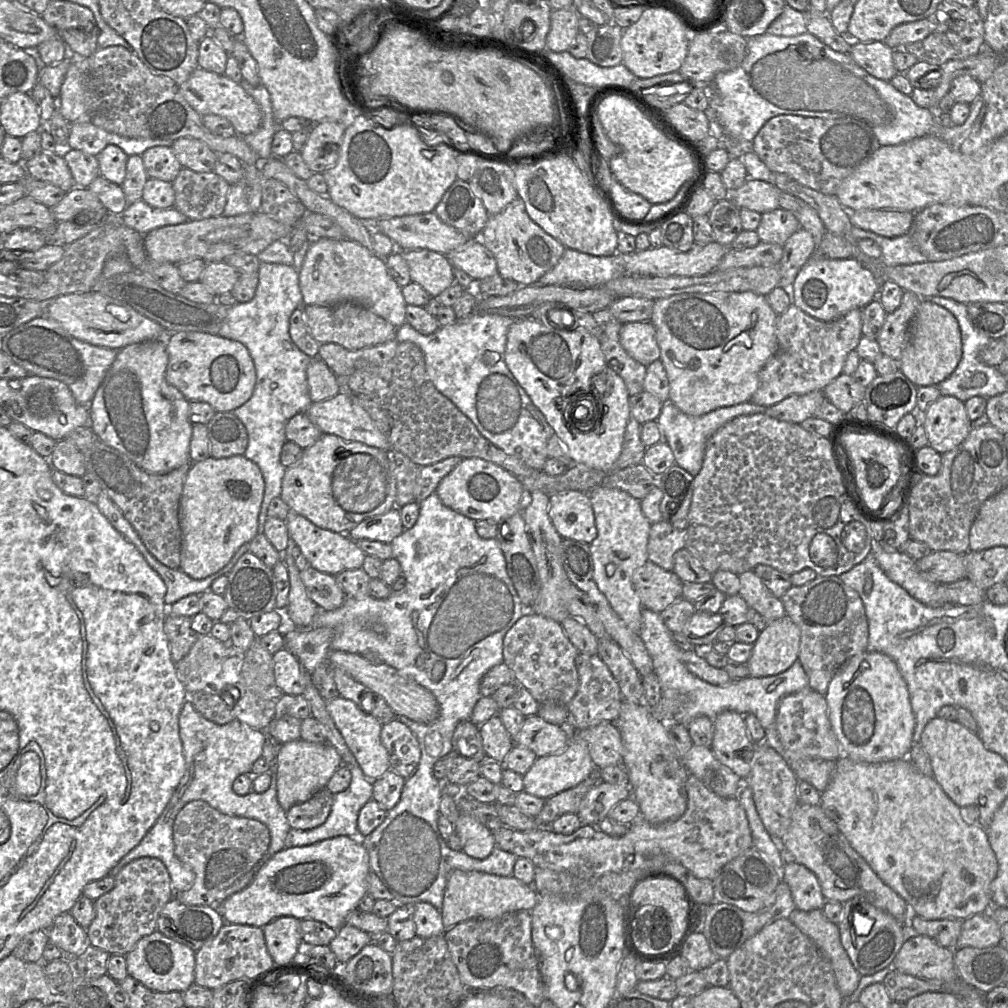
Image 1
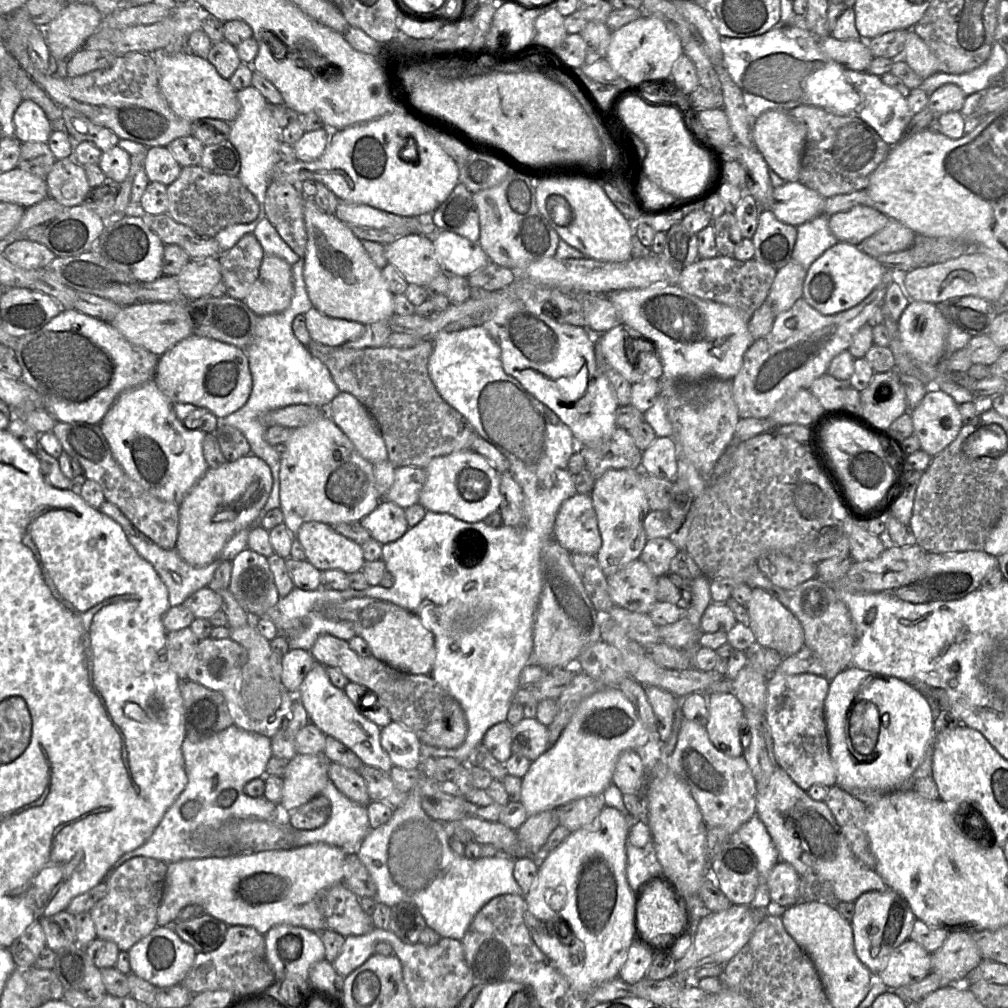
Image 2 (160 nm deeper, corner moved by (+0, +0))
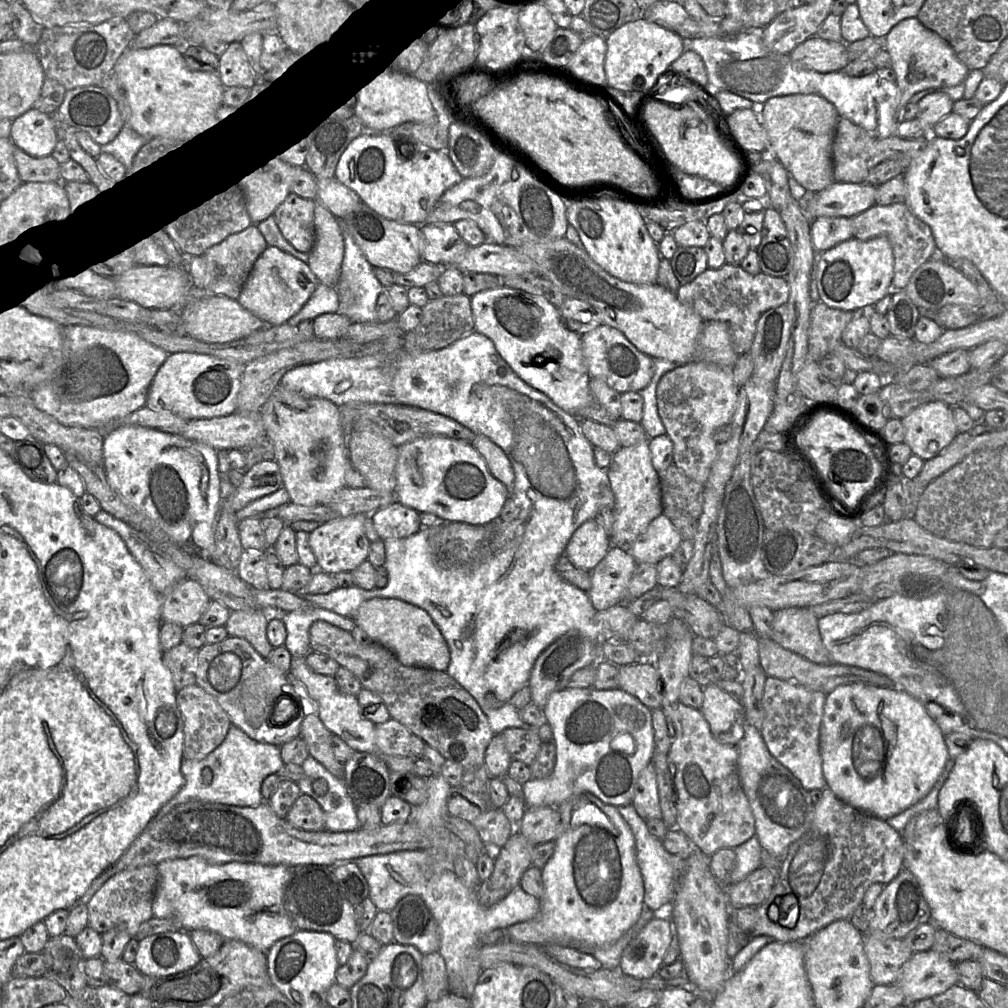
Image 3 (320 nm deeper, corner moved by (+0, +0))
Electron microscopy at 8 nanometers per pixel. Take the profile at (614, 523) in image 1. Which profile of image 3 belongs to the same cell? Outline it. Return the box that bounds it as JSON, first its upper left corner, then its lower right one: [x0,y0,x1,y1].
[607,440,662,553]

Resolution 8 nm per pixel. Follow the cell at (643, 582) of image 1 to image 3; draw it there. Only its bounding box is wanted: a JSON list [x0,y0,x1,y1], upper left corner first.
[587,546,637,611]

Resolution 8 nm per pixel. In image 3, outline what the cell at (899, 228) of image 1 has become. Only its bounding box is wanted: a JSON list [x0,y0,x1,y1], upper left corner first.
[810,217,854,253]

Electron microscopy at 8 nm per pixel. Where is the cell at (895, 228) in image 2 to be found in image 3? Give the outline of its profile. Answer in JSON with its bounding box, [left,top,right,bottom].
[852,203,937,290]

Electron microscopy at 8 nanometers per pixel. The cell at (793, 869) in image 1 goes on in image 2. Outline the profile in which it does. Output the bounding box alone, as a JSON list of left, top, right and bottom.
[766,861,800,917]

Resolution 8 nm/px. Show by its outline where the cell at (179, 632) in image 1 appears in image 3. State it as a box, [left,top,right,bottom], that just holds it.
[163,642,196,693]

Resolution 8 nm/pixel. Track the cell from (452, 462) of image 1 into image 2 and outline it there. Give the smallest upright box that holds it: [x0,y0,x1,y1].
[384,467,426,509]

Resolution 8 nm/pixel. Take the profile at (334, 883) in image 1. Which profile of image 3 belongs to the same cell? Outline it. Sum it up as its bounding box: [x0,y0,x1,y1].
[152,856,298,952]

